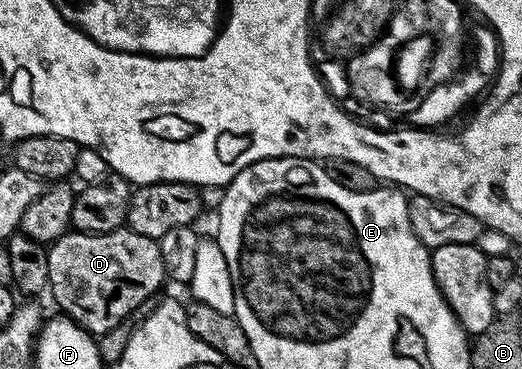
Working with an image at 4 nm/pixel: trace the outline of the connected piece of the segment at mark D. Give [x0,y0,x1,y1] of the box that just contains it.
[48,227,166,335]

